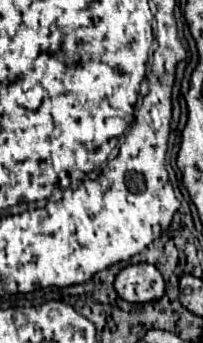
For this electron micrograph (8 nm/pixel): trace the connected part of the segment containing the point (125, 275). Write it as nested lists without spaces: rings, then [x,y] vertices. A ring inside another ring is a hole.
[[[135,264],[117,274],[115,290],[125,302],[149,304],[163,298],[165,280],[153,264]]]

